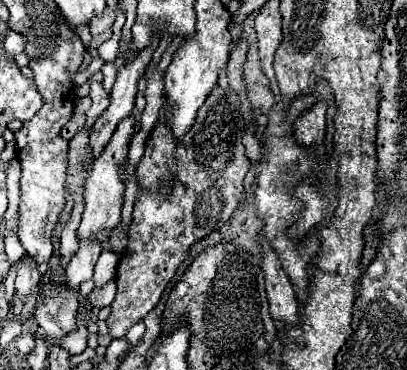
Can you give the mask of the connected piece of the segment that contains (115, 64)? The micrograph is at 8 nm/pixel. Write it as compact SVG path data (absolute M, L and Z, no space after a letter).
M123 54L123 55L117 56L115 61L113 61L112 63L104 64L101 69L104 75L102 84L105 91L109 95L111 93L113 84L116 80L116 74L118 72L118 68L120 68L120 66L123 66L124 64L125 64L125 60L124 60L124 54Z

